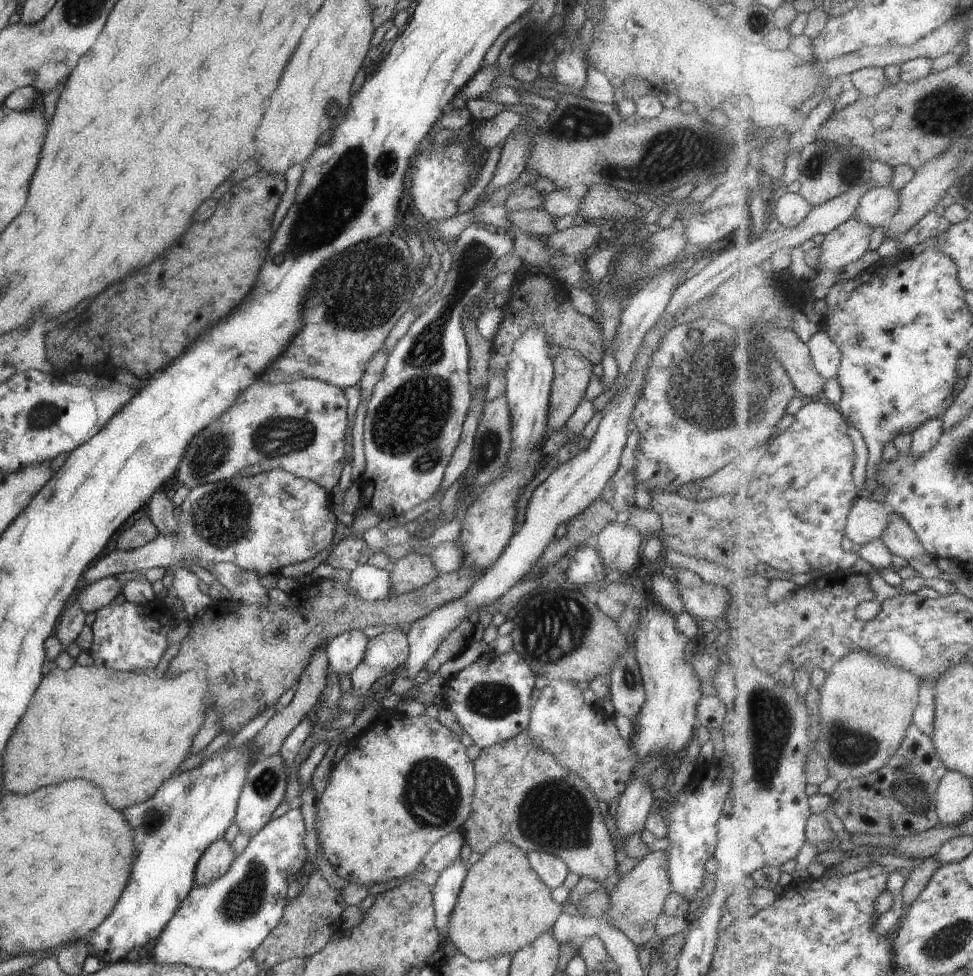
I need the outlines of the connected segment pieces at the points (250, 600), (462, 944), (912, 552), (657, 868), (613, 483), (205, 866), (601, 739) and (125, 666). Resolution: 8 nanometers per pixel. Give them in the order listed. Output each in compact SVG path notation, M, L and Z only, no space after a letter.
M231 563L211 564L208 572L215 582L229 590L233 601L244 605L267 606L267 592L260 586L258 576L252 572Z
M499 842L491 846L482 858L467 870L449 915L446 938L447 942L454 944L469 960L487 960L505 952L514 954L523 946L534 942L541 932L552 928L553 922L561 917L561 905L551 899L550 889L531 869L526 853L509 842Z
M890 510L889 513L891 522L882 540L889 551L908 562L926 555L925 546L921 543L915 530L909 526L909 522L903 520L897 512Z
M649 852L643 859L636 861L630 872L619 876L615 886L606 888L610 900L609 908L601 916L610 927L617 928L638 948L650 944L655 937L655 920L662 912L663 900L670 892L665 866L667 866L665 852Z
M627 424L627 438L619 458L619 466L615 474L605 482L600 493L603 498L620 516L627 513L629 505L634 504L636 490L635 476L635 448L639 440L639 432L635 424Z
M220 835L205 849L197 861L192 888L223 876L231 866L231 862L235 860L235 856L237 854L233 852L231 842L227 842L224 836Z
M552 679L549 681L549 684L541 688L537 700L531 702L531 711L526 730L529 734L531 734L529 738L533 738L533 742L535 742L541 750L547 750L548 752L551 752L555 758L557 758L557 764L561 764L563 768L567 768L567 770L571 770L571 772L575 770L575 772L577 772L577 774L579 774L581 778L587 782L587 786L591 788L591 792L595 794L595 798L602 800L605 803L603 808L613 810L614 806L617 805L620 795L624 792L626 784L630 780L630 776L632 775L633 769L637 766L637 762L635 760L635 752L629 748L628 739L623 739L619 736L612 716L607 716L597 705L587 706L587 704L583 701L582 691L579 690L576 683L567 680Z
M153 598L142 605L129 601L121 604L111 601L94 613L95 620L90 626L92 628L91 647L87 652L93 659L92 664L114 671L133 672L138 668L150 674L168 647L165 634L175 624L173 614L161 599Z

